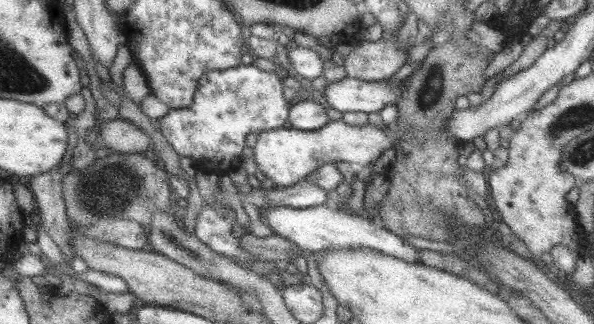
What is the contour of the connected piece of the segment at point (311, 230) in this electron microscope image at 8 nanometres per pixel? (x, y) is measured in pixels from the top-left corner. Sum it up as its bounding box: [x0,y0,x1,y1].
[258,204,421,263]

